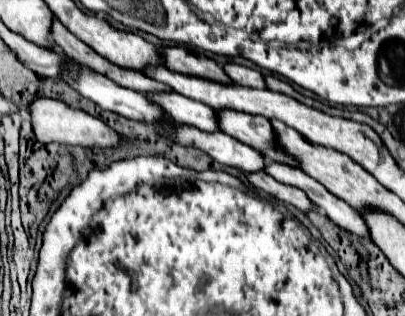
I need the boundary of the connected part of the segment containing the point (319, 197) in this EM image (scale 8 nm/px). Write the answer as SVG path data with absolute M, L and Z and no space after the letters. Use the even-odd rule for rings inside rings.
M274 161L268 165L270 165L270 169L266 169L268 175L272 175L274 179L286 185L302 189L310 197L310 201L314 201L314 205L320 207L338 227L358 237L370 239L370 231L362 215L358 215L356 209L350 209L350 205L346 205L346 201L342 201L340 197L334 197L322 183L306 175L302 169L286 169L286 165L274 165Z

